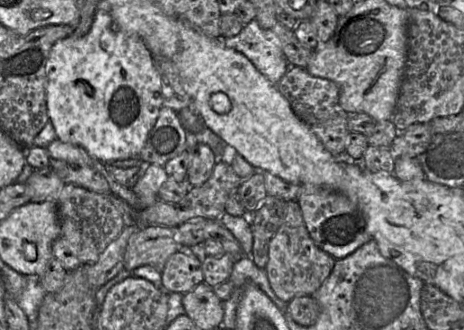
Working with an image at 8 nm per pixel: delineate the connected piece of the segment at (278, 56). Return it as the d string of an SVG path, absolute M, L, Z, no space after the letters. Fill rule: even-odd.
M256 19L233 37L223 38L226 47L245 55L272 84L277 85L289 69L281 41L272 29L263 29Z

